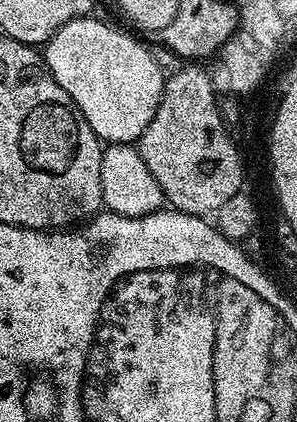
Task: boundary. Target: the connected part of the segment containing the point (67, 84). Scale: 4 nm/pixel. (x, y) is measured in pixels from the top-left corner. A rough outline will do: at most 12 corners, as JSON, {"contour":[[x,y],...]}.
{"contour":[[96,17],[45,45],[104,144],[134,144],[165,71]]}

